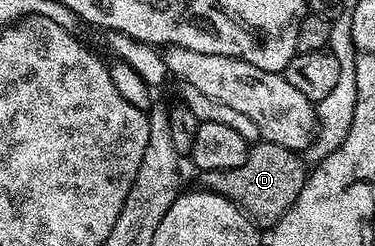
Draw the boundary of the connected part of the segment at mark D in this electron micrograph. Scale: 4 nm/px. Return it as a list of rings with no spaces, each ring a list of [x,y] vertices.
[[[261,140],[249,149],[247,160],[238,164],[238,168],[205,170],[199,175],[199,185],[233,202],[257,227],[271,228],[278,224],[278,220],[282,220],[294,200],[298,200],[298,192],[302,192],[309,173],[305,159],[297,151]]]

